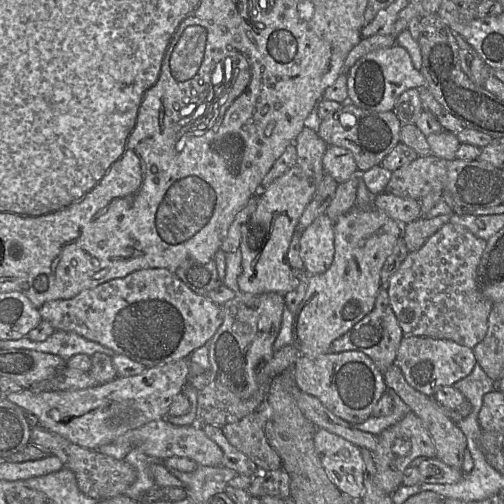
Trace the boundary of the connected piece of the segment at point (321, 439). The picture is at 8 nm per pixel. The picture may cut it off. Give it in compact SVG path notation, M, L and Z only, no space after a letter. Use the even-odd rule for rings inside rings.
M323 428L315 432L314 446L332 483L343 495L359 501L364 492L364 461L360 448Z

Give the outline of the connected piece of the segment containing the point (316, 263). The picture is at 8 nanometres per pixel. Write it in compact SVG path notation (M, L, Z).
M326 213L317 216L301 233L300 255L309 275L325 272L335 254L334 222Z

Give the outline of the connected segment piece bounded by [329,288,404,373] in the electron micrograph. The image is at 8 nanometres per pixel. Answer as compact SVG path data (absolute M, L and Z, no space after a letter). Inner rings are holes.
M380 288L373 309L342 336L335 339L329 352L361 351L369 356L379 371L384 373L395 363L397 351L403 337L404 333L390 305L388 289Z

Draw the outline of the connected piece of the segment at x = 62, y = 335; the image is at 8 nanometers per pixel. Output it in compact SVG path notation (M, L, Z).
M55 330L46 340L35 342L27 336L15 340L2 340L2 348L5 349L28 349L39 352L54 354L68 361L76 354L92 356L95 353L104 353L115 356L115 352L101 344L88 340L74 332Z

